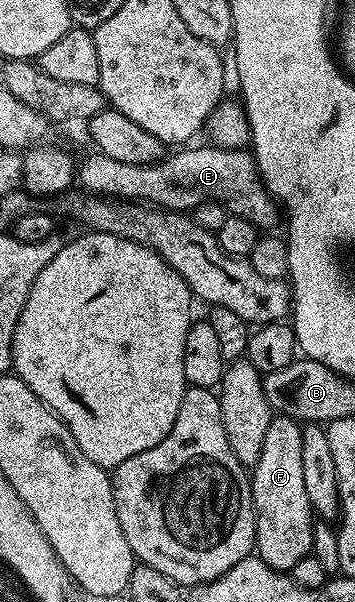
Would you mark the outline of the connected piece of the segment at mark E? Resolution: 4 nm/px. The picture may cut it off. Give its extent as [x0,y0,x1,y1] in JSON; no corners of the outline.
[76,143,280,231]

